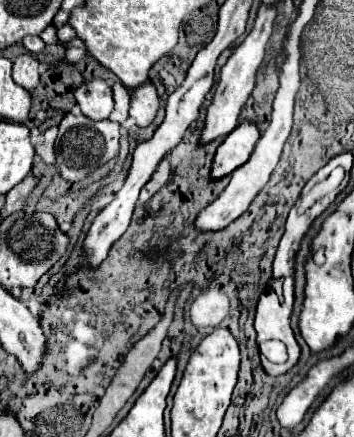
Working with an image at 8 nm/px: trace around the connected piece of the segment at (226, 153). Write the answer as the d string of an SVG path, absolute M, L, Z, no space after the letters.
M243 120L231 134L225 136L223 144L217 148L211 176L223 178L231 174L235 168L243 166L249 160L259 136L261 134L259 134L257 124L251 120Z

